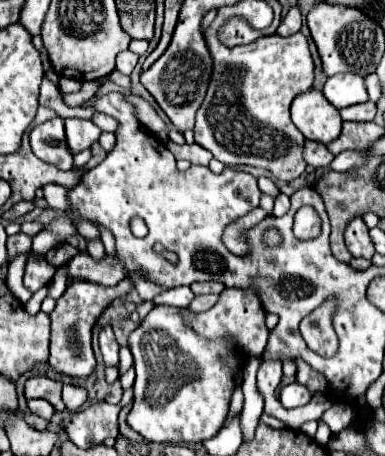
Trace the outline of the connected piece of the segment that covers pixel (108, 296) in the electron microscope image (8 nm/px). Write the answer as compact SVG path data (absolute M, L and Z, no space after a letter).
M123 279L117 287L103 287L93 281L75 281L67 291L57 299L57 305L51 313L51 355L49 363L65 375L71 377L91 377L95 373L97 361L91 349L91 329L103 309L115 299L123 297L133 289L129 279Z

